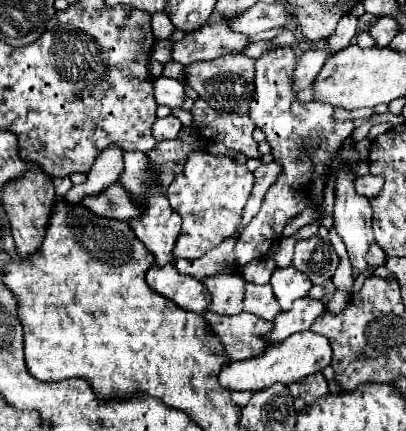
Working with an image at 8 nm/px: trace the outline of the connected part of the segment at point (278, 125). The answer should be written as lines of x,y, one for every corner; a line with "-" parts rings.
277,47
257,59
255,99
251,103
249,117
265,133
267,143
271,145
271,153
281,165
281,175
265,193
261,211
239,233
235,245
235,259
239,265
247,265
253,259
269,257
283,235
283,227
307,207
321,205
325,179
329,179
331,157
355,129
353,121
337,121
329,103
303,103
297,99
297,95
293,93
295,65
297,59
291,47

